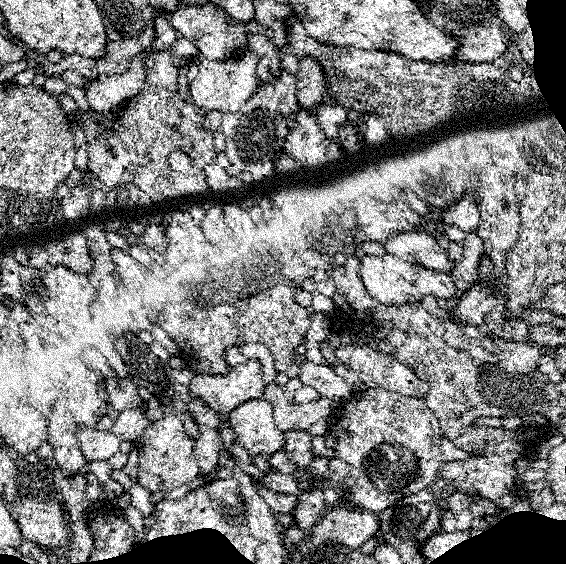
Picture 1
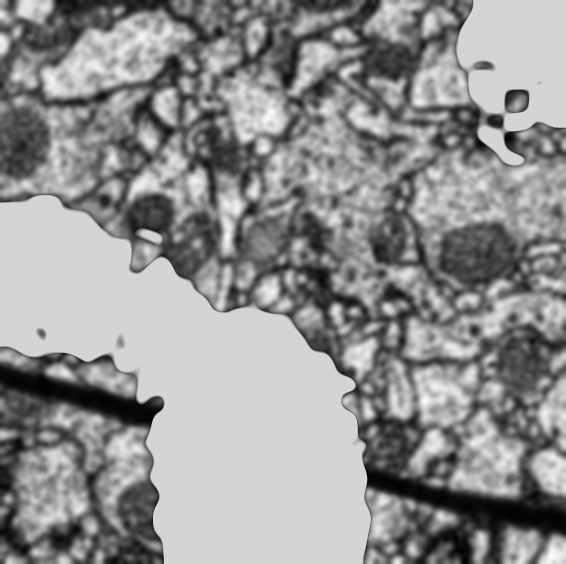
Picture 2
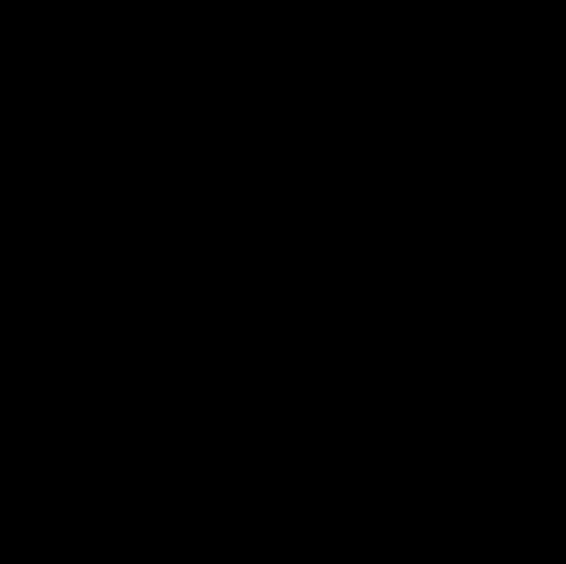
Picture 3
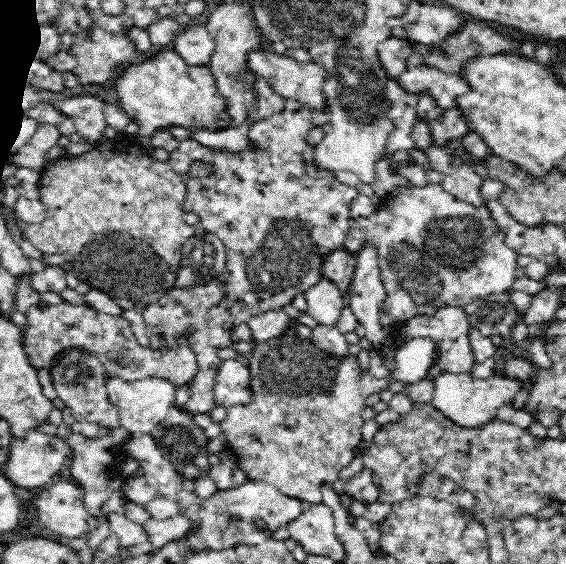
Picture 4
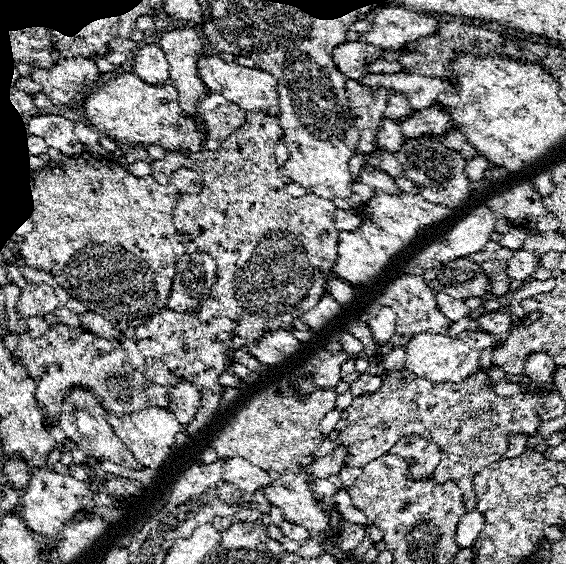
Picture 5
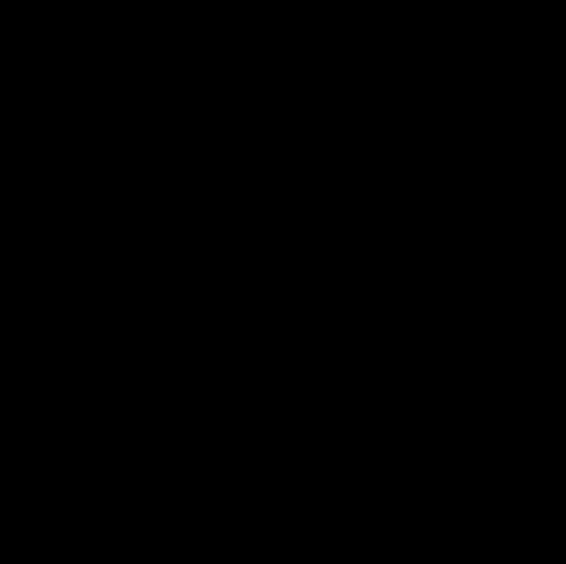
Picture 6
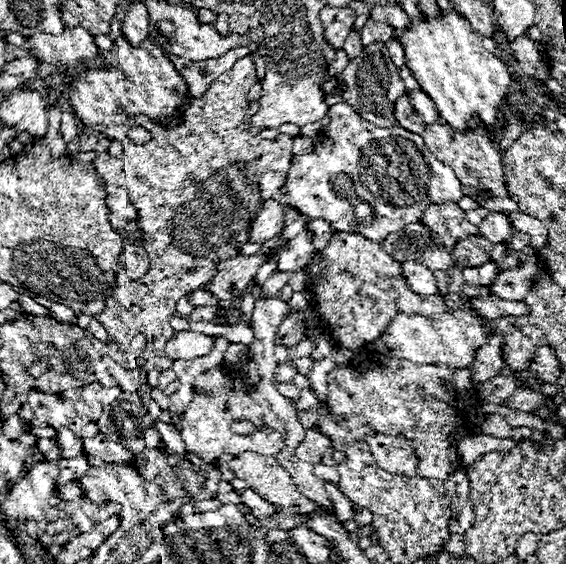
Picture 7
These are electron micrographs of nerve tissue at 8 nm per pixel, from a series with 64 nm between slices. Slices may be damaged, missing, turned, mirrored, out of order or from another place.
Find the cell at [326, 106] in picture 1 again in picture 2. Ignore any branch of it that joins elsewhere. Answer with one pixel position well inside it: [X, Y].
[147, 134]

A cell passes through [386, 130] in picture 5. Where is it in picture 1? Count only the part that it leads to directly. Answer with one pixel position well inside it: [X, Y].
[250, 144]

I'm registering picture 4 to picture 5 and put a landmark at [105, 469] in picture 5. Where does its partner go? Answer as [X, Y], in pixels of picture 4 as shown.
[92, 432]

